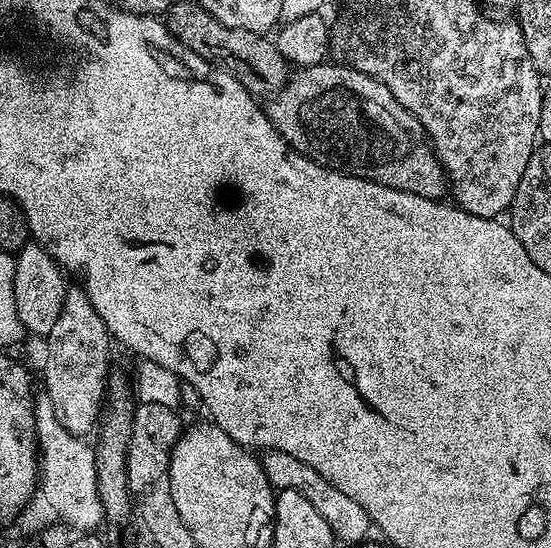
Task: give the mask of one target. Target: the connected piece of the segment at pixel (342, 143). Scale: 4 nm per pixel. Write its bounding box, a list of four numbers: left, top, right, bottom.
[265,61,449,200]

